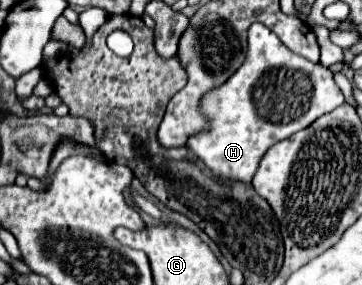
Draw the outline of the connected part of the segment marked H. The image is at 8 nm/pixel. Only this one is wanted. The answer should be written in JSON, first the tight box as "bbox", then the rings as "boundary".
{"bbox":[187,23,345,183],"boundary":[[[253,23],[249,29],[249,51],[245,63],[225,85],[207,93],[201,103],[203,113],[209,117],[211,131],[191,137],[187,147],[219,179],[249,183],[263,153],[271,145],[305,129],[315,119],[343,103],[345,97],[327,67],[295,55],[273,31],[261,23]]]}

